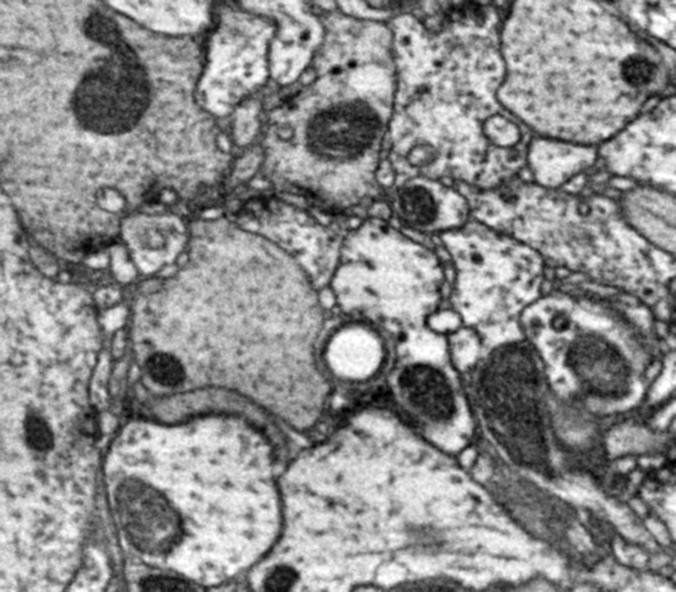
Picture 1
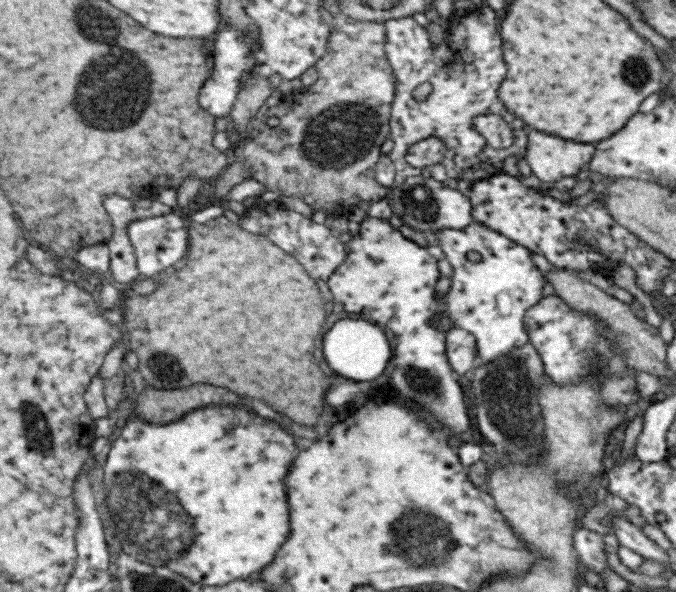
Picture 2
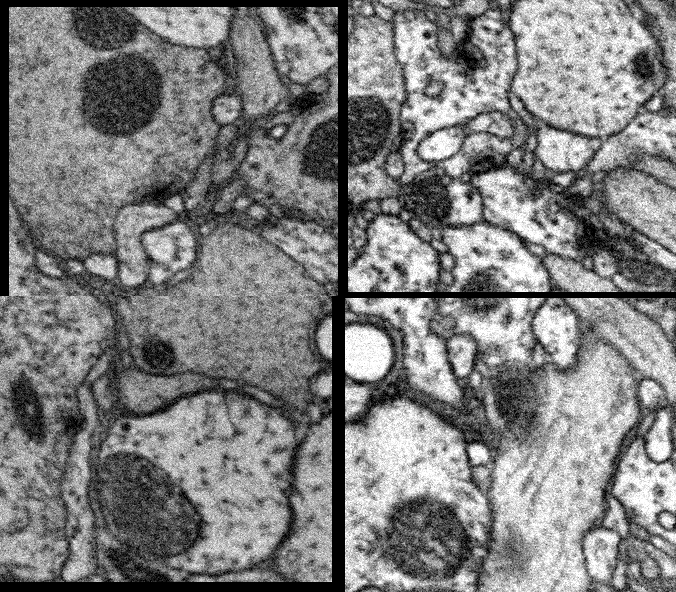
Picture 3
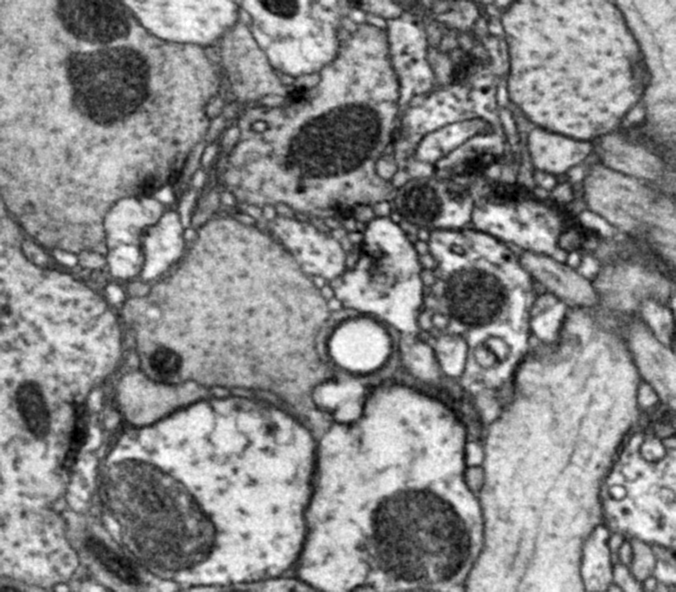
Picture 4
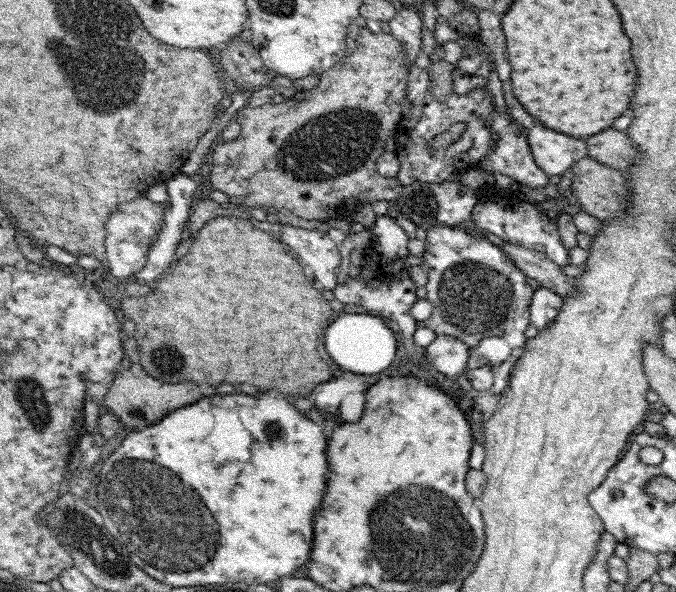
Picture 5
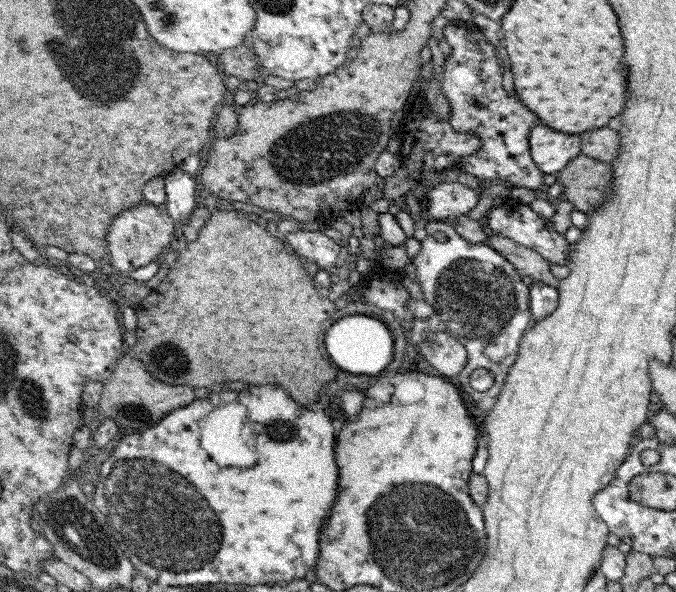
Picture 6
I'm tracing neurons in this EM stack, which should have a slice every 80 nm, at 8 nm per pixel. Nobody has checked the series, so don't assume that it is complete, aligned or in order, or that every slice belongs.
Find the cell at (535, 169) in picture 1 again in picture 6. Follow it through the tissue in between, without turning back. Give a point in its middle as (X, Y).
(551, 151)

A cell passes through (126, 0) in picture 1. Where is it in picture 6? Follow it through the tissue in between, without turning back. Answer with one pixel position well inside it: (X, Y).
(194, 4)

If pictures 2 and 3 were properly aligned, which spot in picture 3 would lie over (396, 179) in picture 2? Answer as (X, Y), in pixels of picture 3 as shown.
(406, 175)

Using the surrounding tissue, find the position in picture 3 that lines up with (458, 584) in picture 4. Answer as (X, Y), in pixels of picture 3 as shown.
(464, 586)

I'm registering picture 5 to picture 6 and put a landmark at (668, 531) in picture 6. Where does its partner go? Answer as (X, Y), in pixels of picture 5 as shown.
(668, 531)

